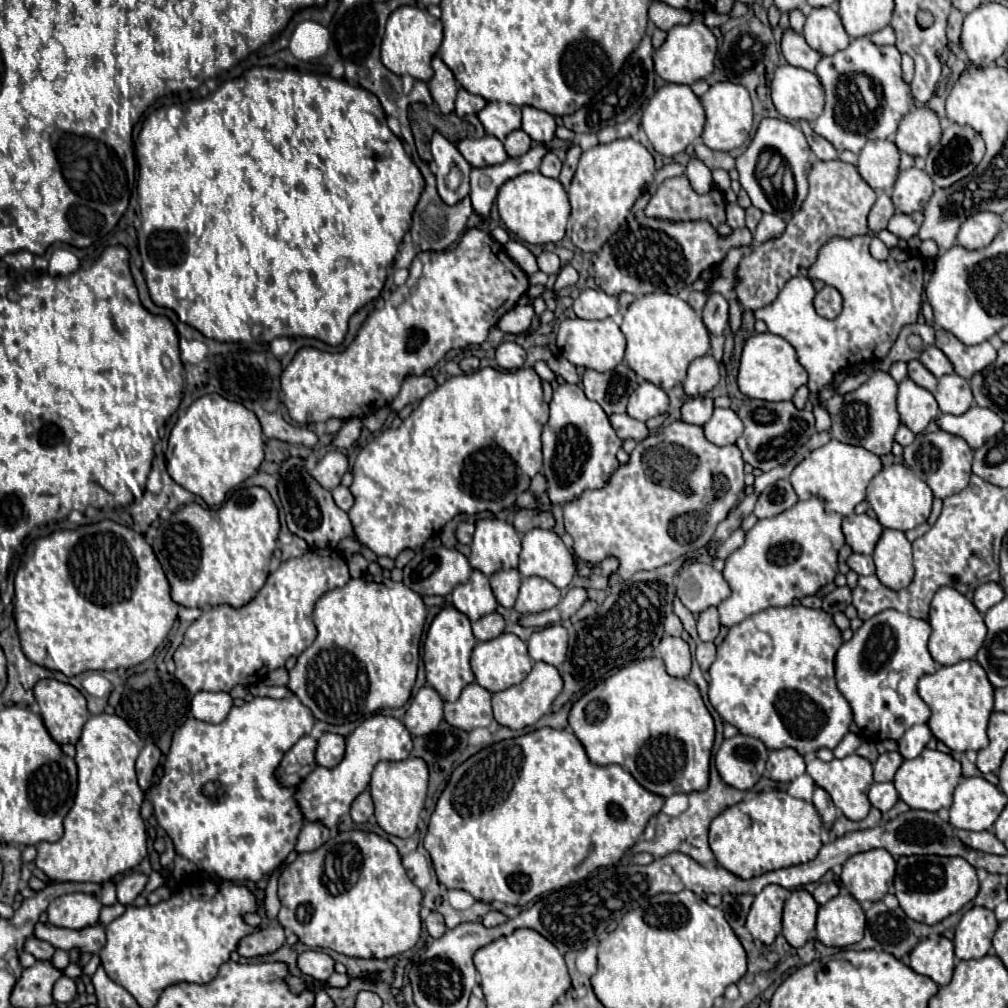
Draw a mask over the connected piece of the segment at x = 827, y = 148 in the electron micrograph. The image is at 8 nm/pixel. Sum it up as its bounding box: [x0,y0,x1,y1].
[800,120,838,162]

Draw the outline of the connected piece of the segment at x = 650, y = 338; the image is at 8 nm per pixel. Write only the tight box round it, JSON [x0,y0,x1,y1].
[620,292,710,390]

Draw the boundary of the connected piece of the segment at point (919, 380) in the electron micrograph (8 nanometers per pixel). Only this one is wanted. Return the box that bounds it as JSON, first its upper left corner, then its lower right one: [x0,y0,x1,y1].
[908,360,938,392]

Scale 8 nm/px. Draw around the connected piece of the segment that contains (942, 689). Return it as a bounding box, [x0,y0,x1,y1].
[918,660,994,752]

